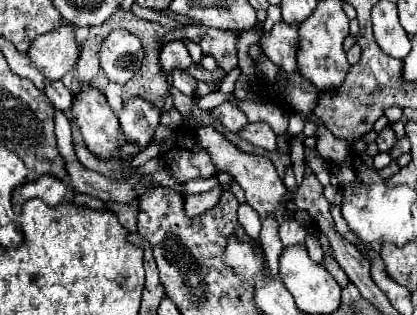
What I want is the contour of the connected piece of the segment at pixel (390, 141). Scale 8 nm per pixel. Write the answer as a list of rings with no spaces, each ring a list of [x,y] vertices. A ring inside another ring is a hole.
[[[386,125],[380,133],[378,133],[378,139],[376,139],[376,145],[378,145],[378,151],[388,151],[392,145],[396,143],[396,137],[394,137],[394,131],[390,125]]]

